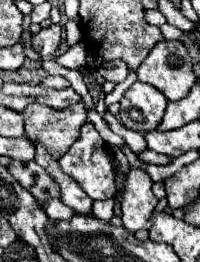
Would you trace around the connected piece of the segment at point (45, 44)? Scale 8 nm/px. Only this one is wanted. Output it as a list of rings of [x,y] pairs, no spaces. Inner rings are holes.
[[[52,24],[46,30],[40,30],[38,34],[32,34],[32,50],[36,50],[40,56],[50,56],[60,44],[60,26]]]

